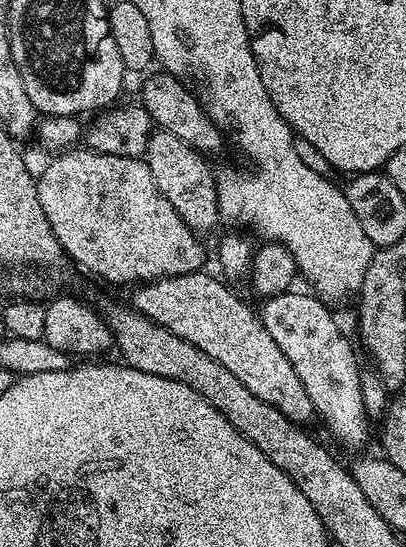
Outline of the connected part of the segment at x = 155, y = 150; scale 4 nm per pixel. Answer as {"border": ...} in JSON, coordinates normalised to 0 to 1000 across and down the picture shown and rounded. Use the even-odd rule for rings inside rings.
{"border":[[[399,236],[382,238],[367,249],[357,294],[394,351],[421,377],[431,378],[468,419],[488,428],[502,428],[537,410],[542,395],[532,324],[510,300],[512,291],[478,272],[473,263],[441,254],[426,243]]]}

